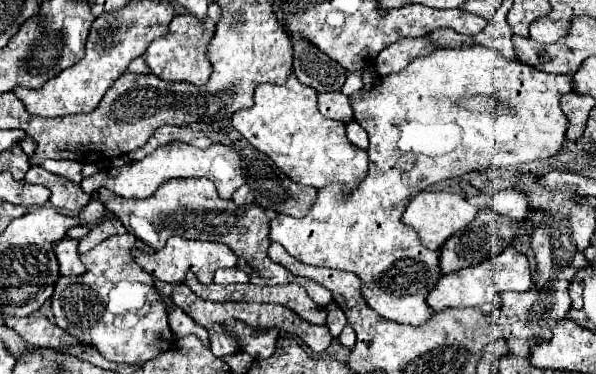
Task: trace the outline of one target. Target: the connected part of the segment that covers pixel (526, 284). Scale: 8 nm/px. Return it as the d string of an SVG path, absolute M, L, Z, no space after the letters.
M507 246L499 256L491 260L441 276L439 282L435 284L435 290L431 290L431 294L427 296L427 304L435 312L441 312L445 308L467 308L467 306L481 308L485 312L495 312L501 308L501 292L505 290L527 292L531 288L533 288L533 280L531 280L531 268L527 256L517 252L513 246Z

